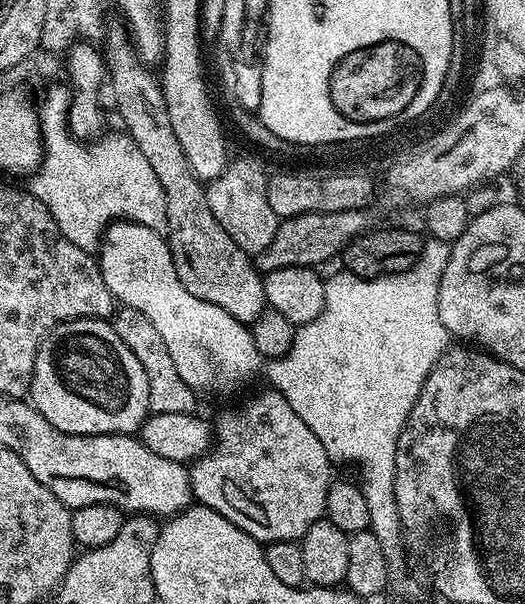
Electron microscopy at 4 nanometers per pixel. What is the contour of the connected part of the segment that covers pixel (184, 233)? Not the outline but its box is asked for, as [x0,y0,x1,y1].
[104,24,266,326]

